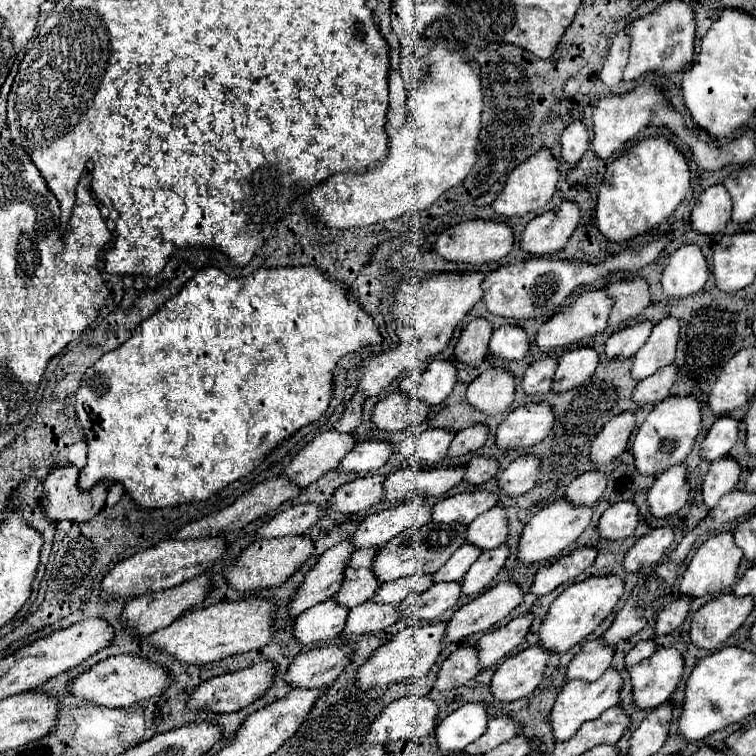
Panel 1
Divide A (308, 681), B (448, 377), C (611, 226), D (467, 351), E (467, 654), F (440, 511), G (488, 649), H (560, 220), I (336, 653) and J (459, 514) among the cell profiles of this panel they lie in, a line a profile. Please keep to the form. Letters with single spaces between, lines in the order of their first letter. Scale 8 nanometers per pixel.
A I
B
C
D
E
F J
G
H

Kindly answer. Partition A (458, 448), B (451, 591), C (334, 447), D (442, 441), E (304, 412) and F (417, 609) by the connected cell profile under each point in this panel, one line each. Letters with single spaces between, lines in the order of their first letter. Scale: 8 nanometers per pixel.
A
B F
C
D
E

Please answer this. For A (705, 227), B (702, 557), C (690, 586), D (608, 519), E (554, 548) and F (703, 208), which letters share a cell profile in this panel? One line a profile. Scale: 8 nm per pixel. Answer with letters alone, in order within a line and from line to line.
A F
B C
D
E

